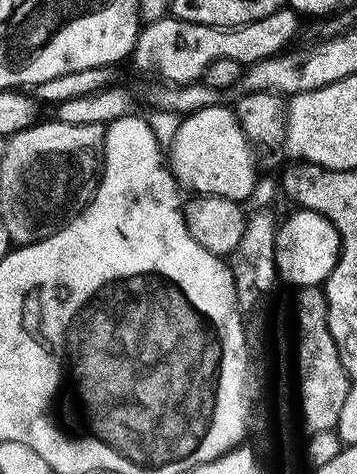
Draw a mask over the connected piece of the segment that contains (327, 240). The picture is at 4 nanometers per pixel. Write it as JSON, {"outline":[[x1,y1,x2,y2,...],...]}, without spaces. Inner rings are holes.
{"outline":[[297,208,279,222,276,231,276,268,292,287,320,287,327,282,340,259,340,236,322,215,309,209]]}

